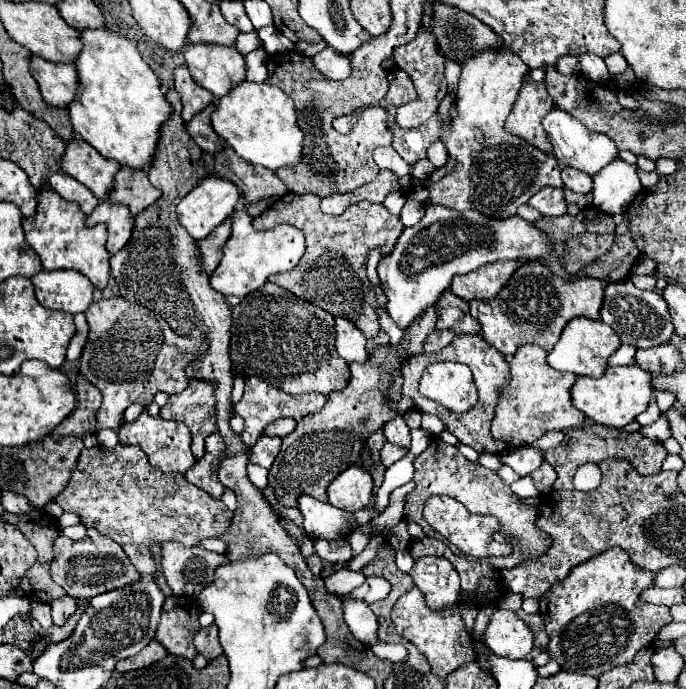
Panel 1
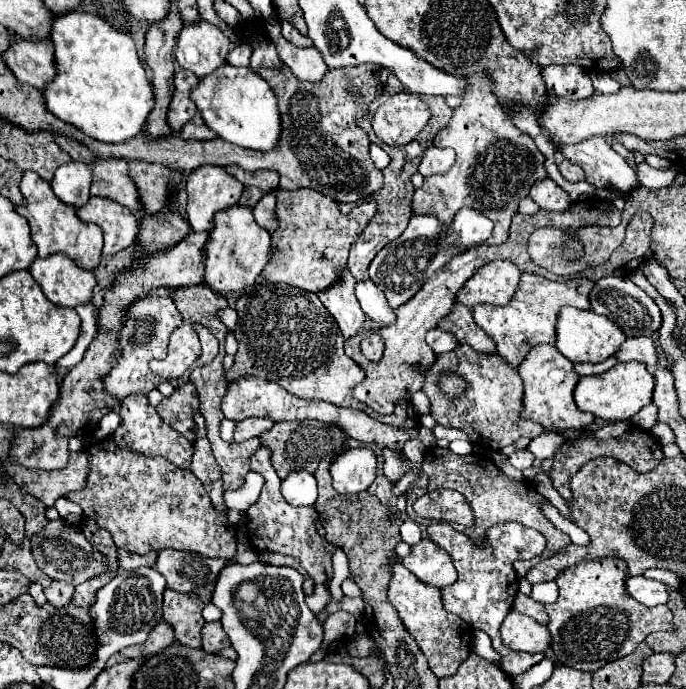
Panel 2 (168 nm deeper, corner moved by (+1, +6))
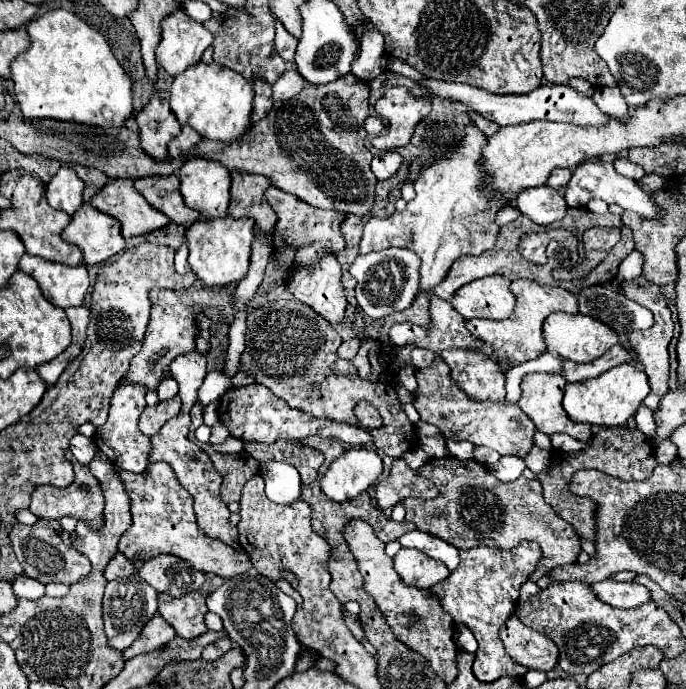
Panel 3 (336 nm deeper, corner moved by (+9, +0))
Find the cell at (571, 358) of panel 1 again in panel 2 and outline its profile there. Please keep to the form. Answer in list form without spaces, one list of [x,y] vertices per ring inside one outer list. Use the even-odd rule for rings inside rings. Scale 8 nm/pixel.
[[[563,307],[557,317],[557,351],[573,363],[603,363],[607,357],[617,353],[625,341],[623,331],[607,317],[595,311],[579,311],[575,307]]]

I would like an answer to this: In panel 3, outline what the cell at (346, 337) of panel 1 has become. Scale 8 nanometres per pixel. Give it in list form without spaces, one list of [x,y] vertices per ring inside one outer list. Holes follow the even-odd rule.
[[[333,255],[321,257],[311,269],[297,269],[287,281],[287,291],[301,303],[315,309],[331,323],[345,317],[347,301],[341,287],[341,267]]]

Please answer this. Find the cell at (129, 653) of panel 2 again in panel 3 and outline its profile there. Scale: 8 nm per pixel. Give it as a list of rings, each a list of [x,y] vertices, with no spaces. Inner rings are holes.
[[[157,613],[147,623],[147,627],[143,627],[141,635],[133,641],[133,645],[123,651],[123,657],[125,659],[131,659],[135,655],[141,655],[141,653],[147,653],[147,651],[155,651],[155,649],[163,647],[165,643],[169,643],[173,637],[175,637],[173,627]]]

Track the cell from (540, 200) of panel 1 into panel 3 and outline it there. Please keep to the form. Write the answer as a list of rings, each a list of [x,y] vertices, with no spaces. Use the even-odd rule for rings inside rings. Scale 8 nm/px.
[[[549,185],[523,189],[519,193],[519,199],[515,201],[515,207],[519,207],[519,211],[537,225],[557,223],[567,213],[567,203],[563,195]]]

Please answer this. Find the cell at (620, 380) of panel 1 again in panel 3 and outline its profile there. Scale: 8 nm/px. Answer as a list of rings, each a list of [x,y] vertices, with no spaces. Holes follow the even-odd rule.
[[[627,363],[627,365],[617,365],[615,369],[609,369],[587,381],[567,383],[563,407],[571,421],[601,425],[601,427],[617,427],[635,415],[637,407],[647,395],[649,395],[647,375],[633,363]]]

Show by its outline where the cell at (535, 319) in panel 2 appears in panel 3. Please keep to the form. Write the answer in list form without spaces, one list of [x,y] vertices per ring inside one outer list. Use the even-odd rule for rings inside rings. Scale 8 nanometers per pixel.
[[[521,279],[521,281],[511,283],[511,291],[517,297],[517,305],[515,305],[515,311],[509,319],[503,319],[503,321],[469,319],[465,323],[465,327],[471,331],[471,335],[491,343],[495,347],[495,351],[499,351],[499,355],[503,355],[511,361],[511,365],[519,365],[519,363],[535,359],[547,351],[545,339],[541,337],[541,327],[543,327],[543,321],[547,319],[547,315],[551,315],[555,311],[577,313],[579,309],[577,309],[575,295],[569,293],[567,289],[561,289],[561,287],[543,287],[535,281]]]

